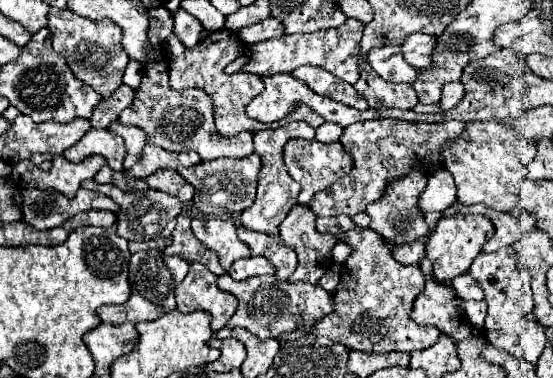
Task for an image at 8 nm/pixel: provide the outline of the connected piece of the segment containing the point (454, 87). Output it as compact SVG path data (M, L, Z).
M452 81L452 83L446 83L442 87L442 99L440 99L440 111L450 111L458 105L458 101L462 99L464 95L464 87L460 81Z

